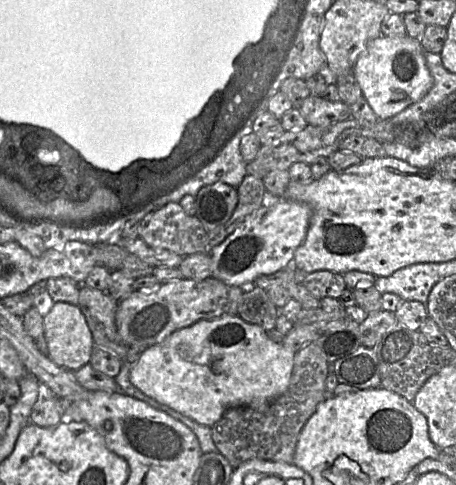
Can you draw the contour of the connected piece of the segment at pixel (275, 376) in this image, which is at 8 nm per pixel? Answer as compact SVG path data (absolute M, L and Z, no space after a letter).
M222 315L200 320L181 328L160 344L147 348L130 369L130 382L145 395L191 418L212 427L231 408L246 406L266 411L288 388L294 367L295 352L271 340L267 332L238 315Z

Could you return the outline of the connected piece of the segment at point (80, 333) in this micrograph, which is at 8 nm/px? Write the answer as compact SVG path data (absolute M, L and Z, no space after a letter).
M56 302L43 318L48 357L53 362L57 366L68 370L77 370L89 364L94 342L85 316L80 308L77 305Z

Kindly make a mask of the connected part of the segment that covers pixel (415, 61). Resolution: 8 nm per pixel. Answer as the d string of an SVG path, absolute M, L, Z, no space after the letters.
M409 35L380 36L368 42L353 66L363 96L380 119L389 119L423 98L433 85L426 51L419 40Z

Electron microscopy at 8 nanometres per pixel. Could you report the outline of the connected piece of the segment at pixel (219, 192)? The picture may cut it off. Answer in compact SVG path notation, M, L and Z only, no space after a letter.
M223 182L205 186L195 195L195 216L209 232L224 224L238 203L237 188Z

